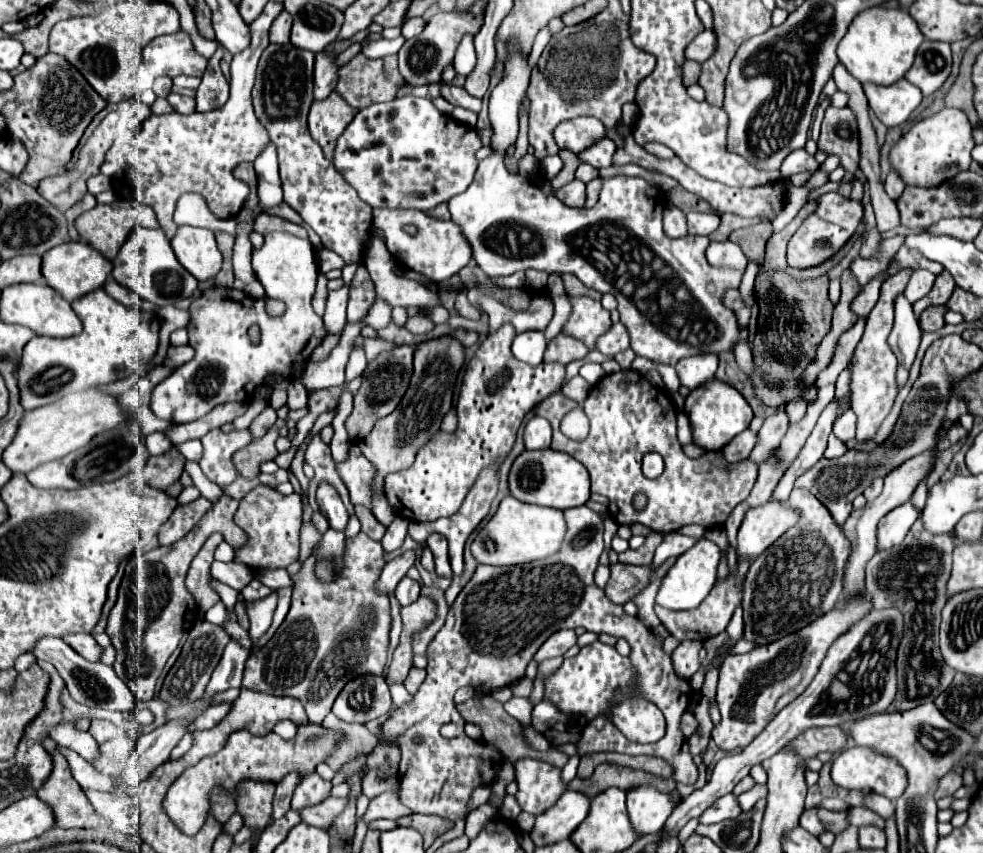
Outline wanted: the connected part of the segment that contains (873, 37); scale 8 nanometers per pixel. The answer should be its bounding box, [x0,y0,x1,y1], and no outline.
[837,7,925,85]

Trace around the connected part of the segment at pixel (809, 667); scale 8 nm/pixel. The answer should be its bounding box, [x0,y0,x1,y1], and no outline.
[713,599,869,751]

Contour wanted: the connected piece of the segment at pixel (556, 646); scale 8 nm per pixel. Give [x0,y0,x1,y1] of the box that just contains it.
[533,629,577,663]

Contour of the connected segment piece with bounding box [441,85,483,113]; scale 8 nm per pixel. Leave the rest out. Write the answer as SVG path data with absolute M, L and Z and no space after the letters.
M445 85L445 87L441 89L441 95L443 95L451 105L459 105L459 107L469 109L469 111L473 111L473 113L479 113L479 111L481 111L481 105L483 105L483 101L481 101L479 97L473 97L473 95L469 95L465 89L455 87L455 85Z

